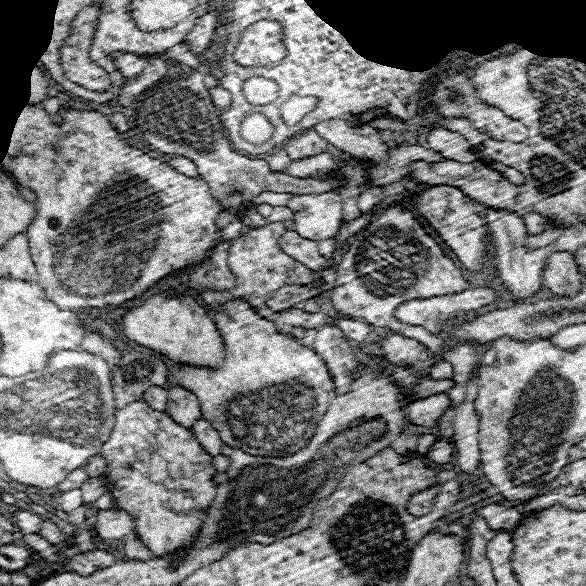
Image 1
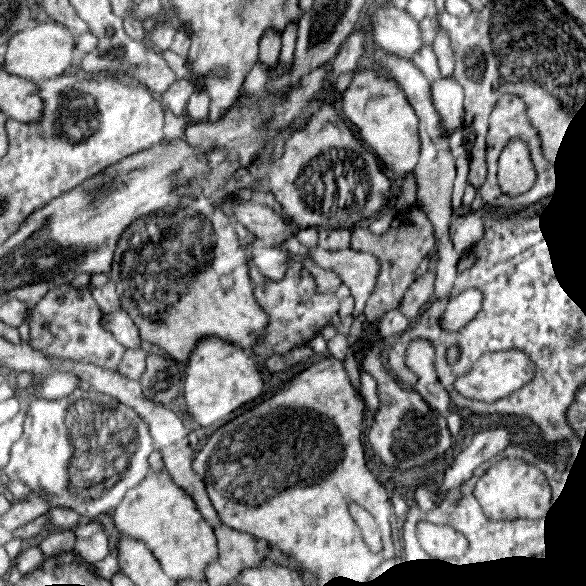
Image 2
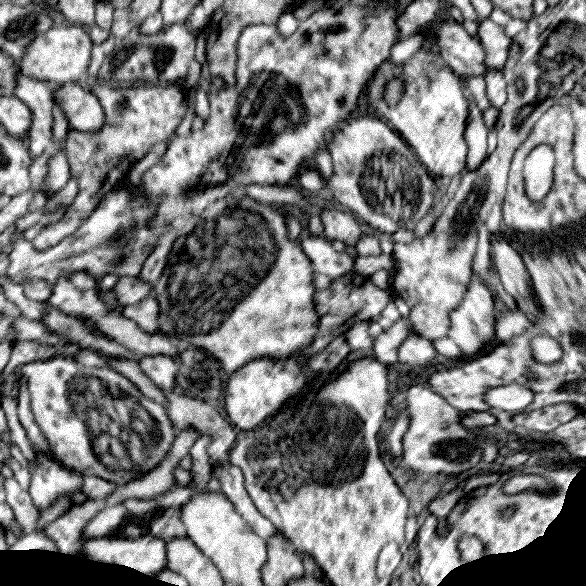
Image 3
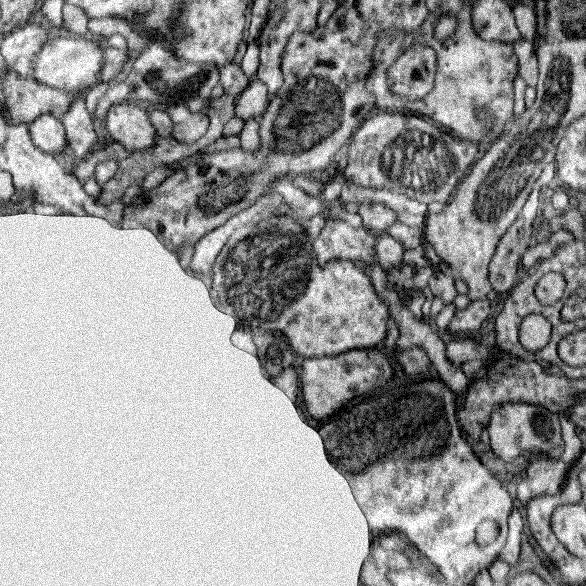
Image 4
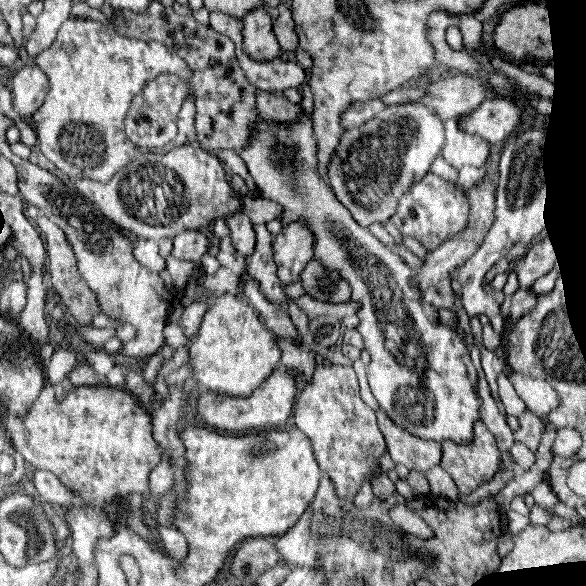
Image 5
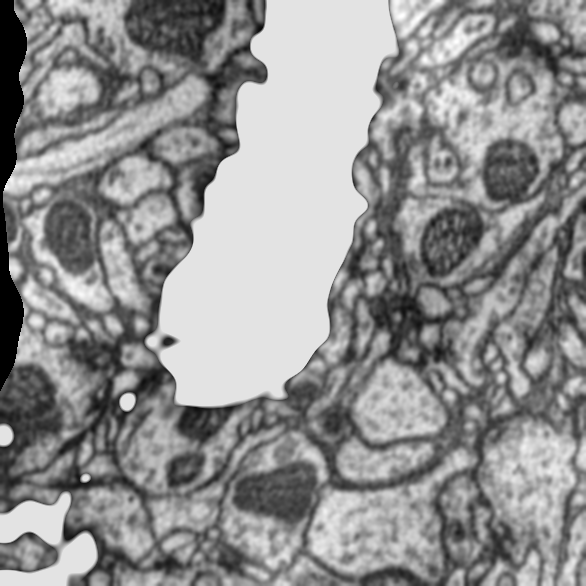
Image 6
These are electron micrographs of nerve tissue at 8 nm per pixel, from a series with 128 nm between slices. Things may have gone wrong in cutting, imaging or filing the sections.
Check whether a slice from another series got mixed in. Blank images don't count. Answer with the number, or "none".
none

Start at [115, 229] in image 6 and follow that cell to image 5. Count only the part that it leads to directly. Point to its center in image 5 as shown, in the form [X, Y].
[432, 278]

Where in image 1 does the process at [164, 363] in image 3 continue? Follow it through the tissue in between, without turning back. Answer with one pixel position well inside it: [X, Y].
[156, 397]

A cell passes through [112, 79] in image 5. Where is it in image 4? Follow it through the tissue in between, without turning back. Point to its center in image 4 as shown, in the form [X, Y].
[471, 82]

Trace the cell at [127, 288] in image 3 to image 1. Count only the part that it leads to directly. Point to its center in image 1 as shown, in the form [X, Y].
[208, 437]

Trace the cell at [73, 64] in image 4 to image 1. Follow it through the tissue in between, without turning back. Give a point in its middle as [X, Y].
[435, 560]

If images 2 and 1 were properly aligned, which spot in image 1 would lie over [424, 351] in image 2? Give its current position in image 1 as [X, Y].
[261, 123]

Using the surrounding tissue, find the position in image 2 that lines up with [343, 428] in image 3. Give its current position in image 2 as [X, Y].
[325, 432]

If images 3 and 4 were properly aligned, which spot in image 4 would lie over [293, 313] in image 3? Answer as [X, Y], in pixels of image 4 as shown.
[344, 302]

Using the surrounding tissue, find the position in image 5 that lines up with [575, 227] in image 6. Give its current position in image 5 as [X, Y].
[18, 198]

